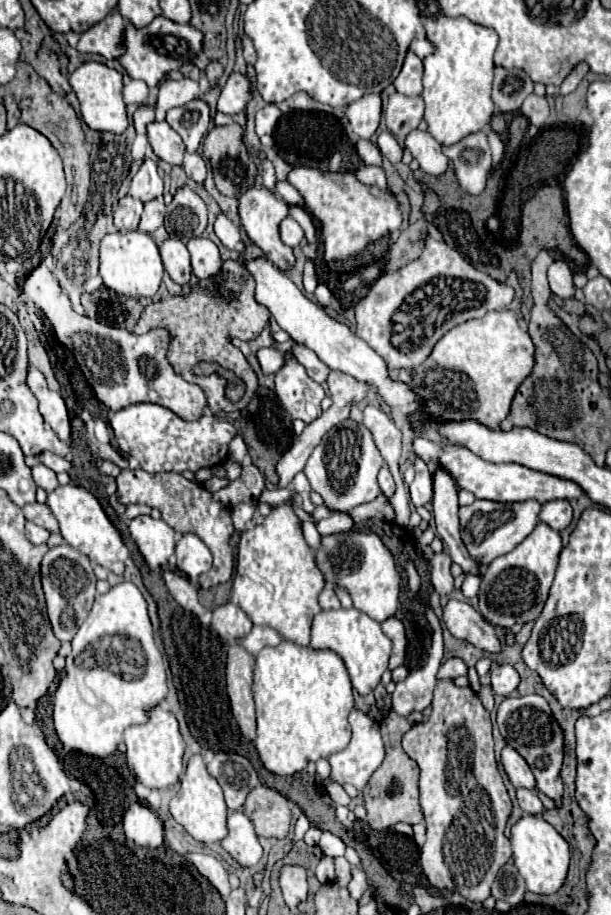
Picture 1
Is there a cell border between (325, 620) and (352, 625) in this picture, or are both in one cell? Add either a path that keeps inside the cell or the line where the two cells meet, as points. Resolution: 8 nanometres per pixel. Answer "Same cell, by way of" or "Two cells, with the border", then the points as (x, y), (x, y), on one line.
Same cell, by way of (352, 635)

